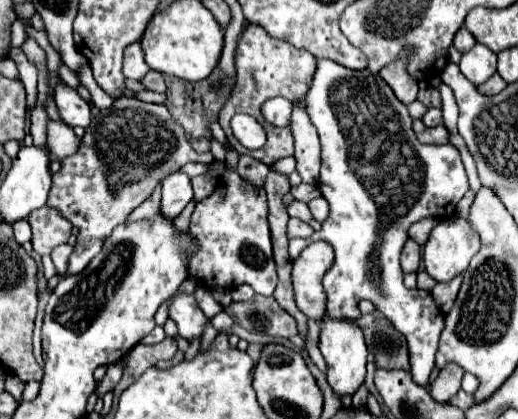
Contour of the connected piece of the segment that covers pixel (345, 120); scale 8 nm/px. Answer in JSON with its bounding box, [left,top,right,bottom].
[289,60,469,388]

